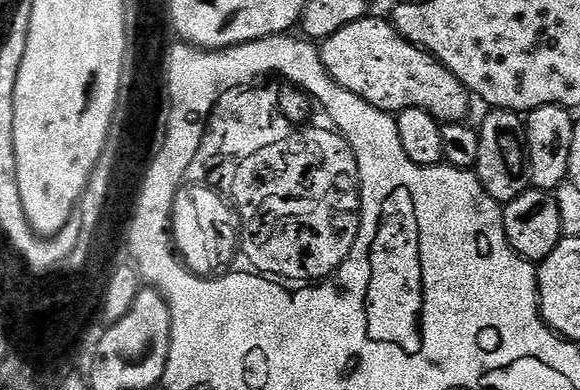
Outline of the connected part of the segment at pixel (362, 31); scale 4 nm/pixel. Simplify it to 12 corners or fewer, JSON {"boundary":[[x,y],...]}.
{"boundary":[[390,19],[322,41],[325,70],[377,110],[468,119],[473,97]]}

